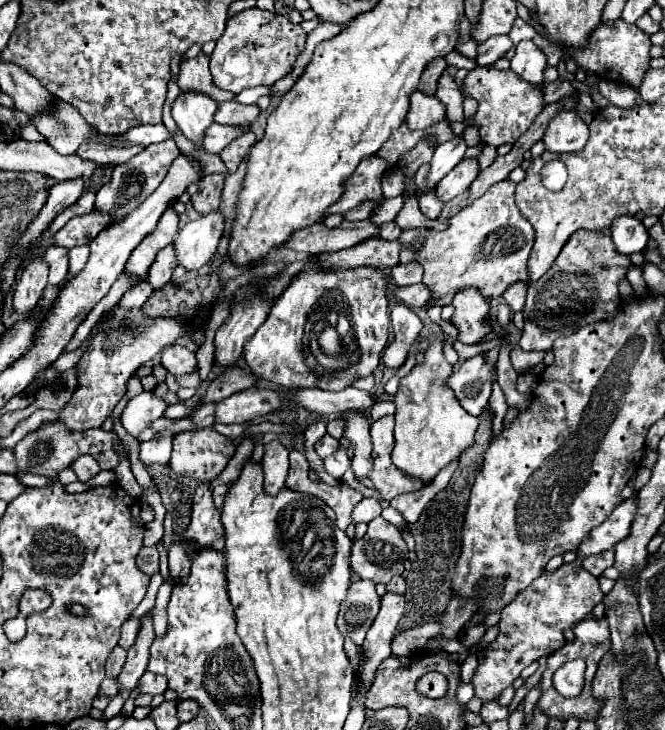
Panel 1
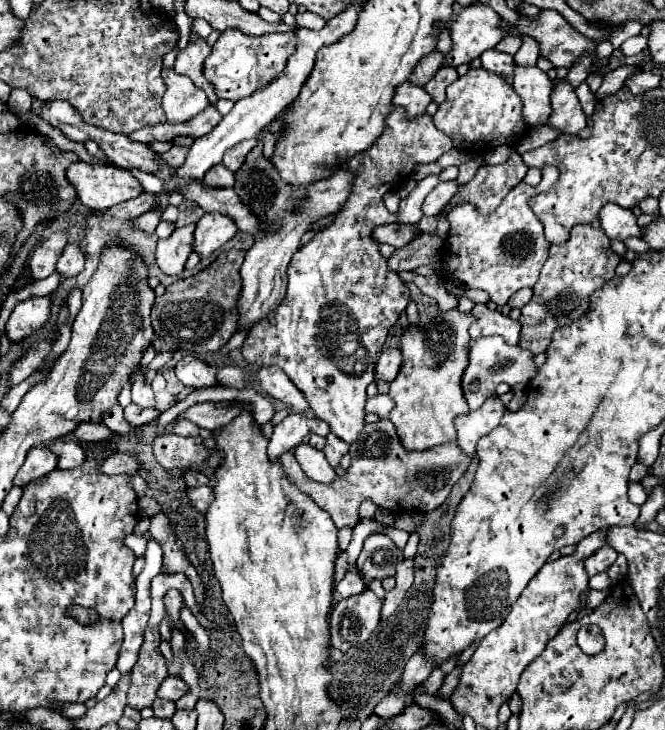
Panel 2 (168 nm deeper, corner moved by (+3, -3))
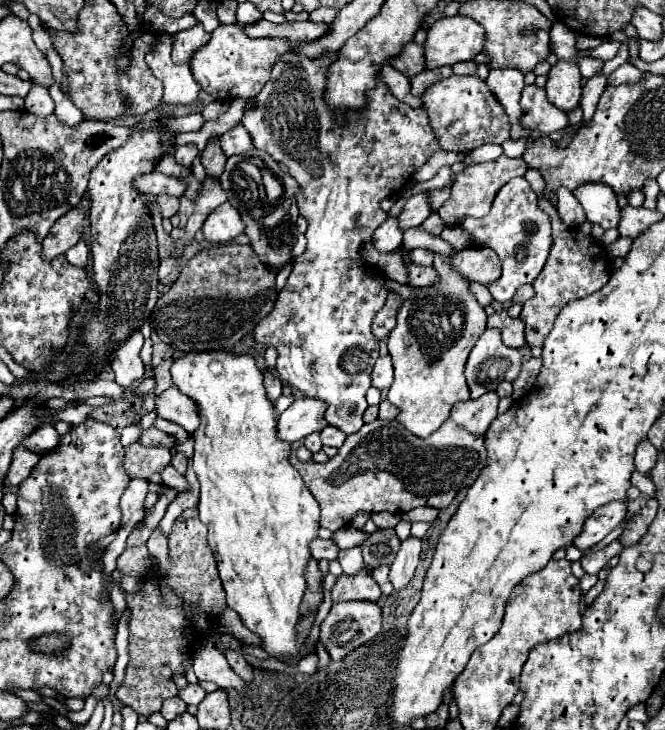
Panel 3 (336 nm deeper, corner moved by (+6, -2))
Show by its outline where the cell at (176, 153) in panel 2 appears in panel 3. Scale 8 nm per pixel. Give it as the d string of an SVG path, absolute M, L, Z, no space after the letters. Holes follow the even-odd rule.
M186 144L186 146L178 146L176 152L174 152L174 156L176 156L176 162L180 162L184 166L190 166L192 160L198 156L198 150L196 150L196 146Z

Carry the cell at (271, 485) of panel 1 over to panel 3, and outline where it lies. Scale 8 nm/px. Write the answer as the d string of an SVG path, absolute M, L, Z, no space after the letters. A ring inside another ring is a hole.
M298 398L278 418L278 438L284 442L298 442L312 432L320 432L326 426L324 402L310 398Z

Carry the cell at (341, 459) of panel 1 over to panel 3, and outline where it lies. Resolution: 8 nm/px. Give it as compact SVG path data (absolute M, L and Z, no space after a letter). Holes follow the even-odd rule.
M326 426L322 432L322 444L324 446L334 446L334 448L340 448L346 440L346 434L338 428L332 428L332 426Z

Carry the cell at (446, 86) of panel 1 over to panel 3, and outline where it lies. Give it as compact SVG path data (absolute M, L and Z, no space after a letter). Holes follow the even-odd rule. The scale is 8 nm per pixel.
M444 66L444 68L436 68L436 70L424 70L420 74L416 74L416 78L412 78L412 94L414 96L422 96L432 84L444 80L452 76L452 68L450 66Z

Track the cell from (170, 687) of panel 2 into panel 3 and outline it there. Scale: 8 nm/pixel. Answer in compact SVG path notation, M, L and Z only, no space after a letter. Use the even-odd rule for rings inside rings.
M188 684L186 688L178 690L178 698L182 698L186 704L200 704L204 696L206 696L206 690L200 688L198 684Z

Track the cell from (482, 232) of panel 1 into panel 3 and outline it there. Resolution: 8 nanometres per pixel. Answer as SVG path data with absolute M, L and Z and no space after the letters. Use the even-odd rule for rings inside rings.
M512 178L500 188L490 214L478 220L466 218L460 226L464 226L464 230L470 234L474 248L492 248L494 252L498 252L498 258L502 262L502 276L490 282L486 288L490 290L492 298L502 304L512 300L514 292L522 284L532 284L538 278L542 266L546 264L552 244L550 216L540 210L538 194L524 178Z

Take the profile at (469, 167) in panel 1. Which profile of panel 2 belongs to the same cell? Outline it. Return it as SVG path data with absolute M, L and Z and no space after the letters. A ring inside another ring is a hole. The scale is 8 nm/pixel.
M457 181L439 183L439 185L427 195L427 199L423 201L423 207L421 207L423 215L427 215L427 217L437 217L455 193L457 193Z

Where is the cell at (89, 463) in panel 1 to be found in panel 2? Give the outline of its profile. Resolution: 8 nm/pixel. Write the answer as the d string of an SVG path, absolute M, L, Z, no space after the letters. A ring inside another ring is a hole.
M57 441L47 447L57 455L59 469L75 469L85 461L85 451L75 441Z

